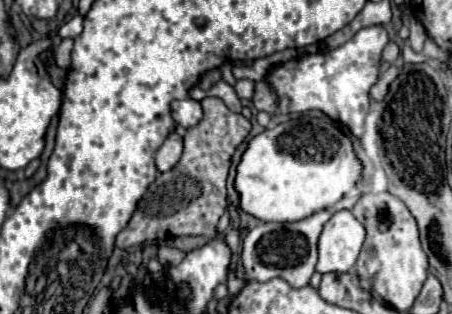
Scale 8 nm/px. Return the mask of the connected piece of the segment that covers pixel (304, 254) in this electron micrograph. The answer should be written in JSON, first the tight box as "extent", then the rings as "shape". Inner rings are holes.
{"extent":[241,195,357,289],"shape":[[[347,195],[339,203],[335,203],[333,209],[317,211],[307,219],[295,221],[295,223],[265,223],[265,225],[257,225],[255,229],[249,229],[243,239],[243,253],[241,253],[241,263],[247,271],[247,277],[261,281],[261,283],[281,277],[295,289],[309,285],[309,281],[315,273],[315,265],[317,265],[317,241],[323,231],[323,225],[337,211],[351,209],[355,201],[357,201],[357,197]]]}

